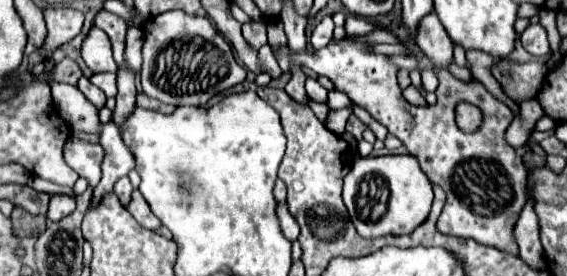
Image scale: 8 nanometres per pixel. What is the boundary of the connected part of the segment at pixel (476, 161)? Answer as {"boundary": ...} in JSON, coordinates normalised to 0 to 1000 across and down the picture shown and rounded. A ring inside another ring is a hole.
{"boundary":[[[616,134],[552,192],[538,185],[513,199],[510,178],[499,170],[489,199],[489,221],[499,264],[510,264],[510,228],[524,221],[559,272],[580,279],[591,322],[605,330],[630,388],[640,388],[658,431],[679,453],[686,482],[693,482],[718,533],[718,547],[735,569],[750,634],[764,663],[778,670],[788,699],[788,736],[771,793],[771,830],[781,851],[838,866],[841,880],[912,917],[901,837],[919,743],[926,743],[929,612],[922,598],[922,576],[912,569],[905,533],[891,525],[887,504],[891,467],[905,438],[901,395],[873,359],[852,315],[852,301],[813,293],[788,250],[778,250],[771,257],[771,373],[753,388],[725,380],[707,344],[707,322],[700,308],[704,250],[690,228],[690,214],[683,199],[658,192],[658,156],[637,156]],[[810,366],[824,366],[848,395],[852,438],[845,453],[845,475],[817,482],[806,460],[802,388],[810,380]]]}

